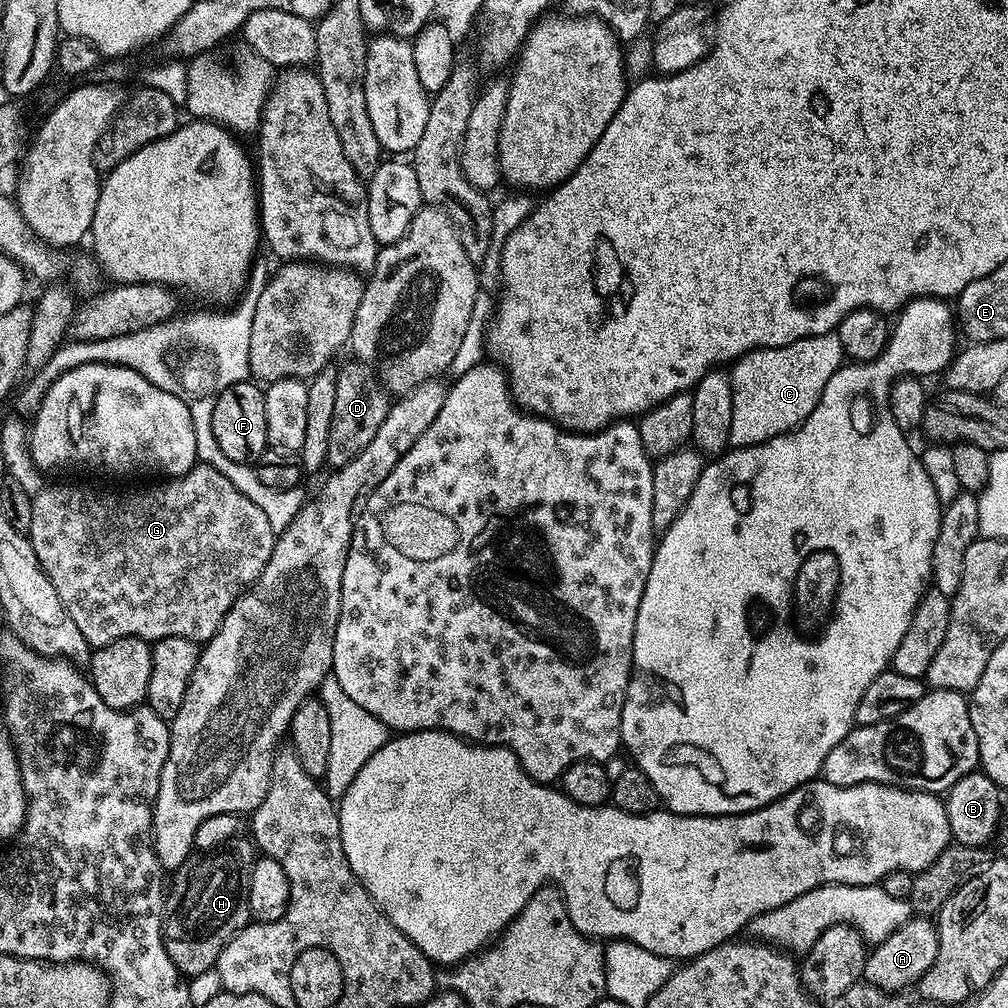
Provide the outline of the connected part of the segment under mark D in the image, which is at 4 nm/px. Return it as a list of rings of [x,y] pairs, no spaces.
[[[351,362],[339,365],[334,390],[334,422],[330,422],[330,446],[327,467],[332,470],[345,468],[351,460],[358,458],[366,446],[378,434],[378,426],[386,422],[390,407],[390,393],[384,387],[373,365]]]

